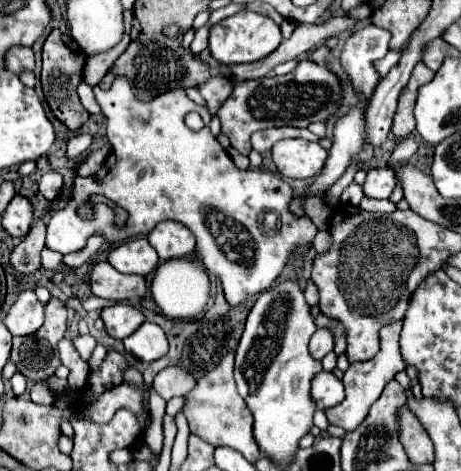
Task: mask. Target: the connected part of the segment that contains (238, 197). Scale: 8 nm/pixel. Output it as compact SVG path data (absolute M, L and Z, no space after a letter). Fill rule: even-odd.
M116 77L112 87L102 93L94 93L98 105L102 107L102 115L108 121L108 141L114 145L112 153L104 161L104 167L90 177L76 177L72 199L66 203L64 209L58 209L52 213L48 225L46 225L46 247L50 251L58 251L62 255L78 251L86 245L86 239L94 233L102 233L108 241L124 241L138 235L148 235L160 221L174 219L184 223L196 237L196 251L204 263L204 267L214 273L222 281L224 297L230 307L242 305L254 295L260 295L262 291L268 291L276 277L282 273L286 261L292 257L294 247L300 243L312 243L318 229L312 223L310 217L302 215L290 215L290 199L292 199L292 187L274 173L266 173L260 169L248 169L242 171L234 165L230 155L222 149L222 145L216 141L216 137L210 133L210 113L206 107L200 107L192 103L186 97L184 89L168 91L158 95L156 99L142 103L136 99L136 95L130 89L130 83L126 77ZM196 111L200 113L202 121L206 123L204 129L192 131L184 123L184 117ZM90 195L104 195L122 209L128 211L128 221L124 225L108 223L110 227L100 227L100 221L86 221L78 217L78 207L84 203ZM266 211L274 211L280 219L276 229L264 229L262 217Z

